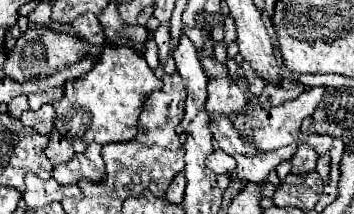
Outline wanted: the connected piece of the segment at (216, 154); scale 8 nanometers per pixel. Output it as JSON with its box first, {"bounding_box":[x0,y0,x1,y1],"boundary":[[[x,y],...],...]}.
{"bounding_box":[205,149,235,175],"boundary":[[[221,149],[213,151],[207,159],[205,159],[205,165],[215,173],[215,175],[221,175],[221,173],[229,173],[235,169],[235,159],[227,153],[223,153]]]}

